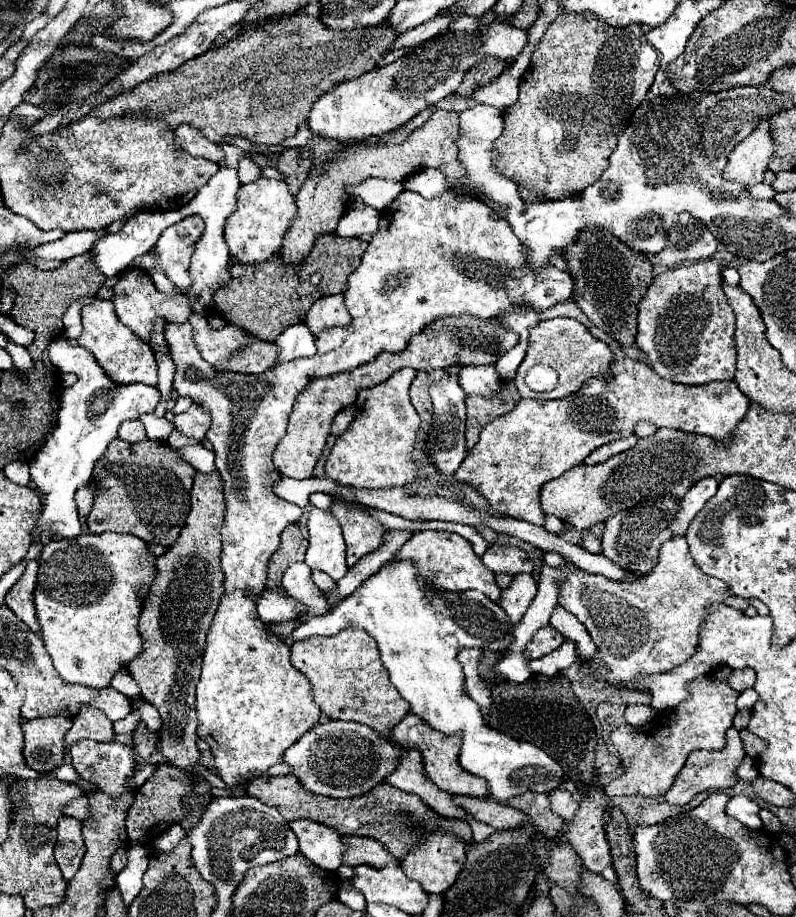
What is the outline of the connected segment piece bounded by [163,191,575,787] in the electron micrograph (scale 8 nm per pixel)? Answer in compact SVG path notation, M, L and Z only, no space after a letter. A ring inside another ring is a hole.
M403 191L383 213L381 217L381 223L379 223L379 229L377 233L373 235L373 239L369 241L369 247L367 251L363 253L363 259L361 259L361 265L357 267L355 273L349 275L349 281L347 281L347 291L343 293L345 297L345 307L347 311L351 313L351 325L349 327L331 327L331 329L325 329L321 331L317 337L315 337L315 343L317 343L317 353L309 359L295 359L295 361L289 361L289 363L281 363L281 365L275 365L273 369L261 373L261 375L243 375L243 373L229 373L229 371L217 371L213 369L213 365L209 365L201 353L197 351L195 343L193 343L193 327L189 323L167 323L163 333L165 333L165 341L169 345L169 353L171 353L171 359L177 367L175 371L175 379L173 379L173 389L177 391L177 395L187 395L191 397L193 403L197 403L199 407L207 409L211 413L211 429L207 431L207 439L211 441L213 445L213 453L215 453L215 465L217 465L217 471L225 483L225 503L227 503L227 513L225 513L225 527L221 529L223 533L223 555L221 555L221 569L225 573L225 597L221 597L221 603L219 603L219 609L217 609L217 615L213 619L213 625L209 629L209 635L207 635L207 647L205 647L205 655L203 655L203 669L201 669L201 679L197 683L197 717L199 717L199 737L211 747L211 755L213 755L213 765L219 769L219 777L231 785L231 787L237 787L245 781L245 777L249 777L251 773L255 771L267 771L271 765L275 763L281 763L281 757L285 753L285 749L289 745L293 745L303 733L307 733L317 721L319 721L319 707L315 705L313 701L313 691L311 691L311 685L309 685L309 679L299 673L297 669L293 669L293 665L289 663L289 647L281 641L281 639L275 639L275 641L269 641L267 639L267 627L259 621L257 617L257 611L255 611L255 601L251 597L247 597L247 589L251 589L253 593L261 593L265 589L265 581L267 581L267 563L269 563L269 557L277 551L279 547L279 535L281 531L287 527L287 525L293 525L293 523L299 523L301 515L303 515L303 509L293 505L293 503L287 503L283 499L279 499L277 495L273 495L271 491L271 485L279 479L279 473L271 461L271 455L275 451L275 445L279 443L279 439L285 435L285 429L287 429L287 415L289 411L293 409L293 401L297 397L297 393L313 379L313 377L329 377L329 375L337 375L337 373L343 373L343 371L349 371L349 369L355 369L363 363L369 363L373 361L381 351L389 351L389 353L399 353L407 347L409 339L413 333L421 333L425 329L425 325L429 325L431 321L435 321L437 317L447 317L447 315L461 315L461 313L471 313L475 317L481 317L481 319L489 319L489 317L497 317L499 313L503 311L511 311L511 309L519 309L519 307L531 307L531 309L537 309L537 311L545 311L549 307L553 307L555 303L559 301L565 301L565 299L571 299L573 295L573 277L565 271L559 271L555 267L545 267L545 269L531 269L529 261L527 261L527 253L525 253L525 245L521 245L521 241L517 239L517 235L511 231L509 223L497 215L491 215L491 209L479 201L479 199L467 199L467 197L461 197L461 195L453 195L453 193L443 193L439 199L425 199L421 197L419 193L413 193L413 191Z

